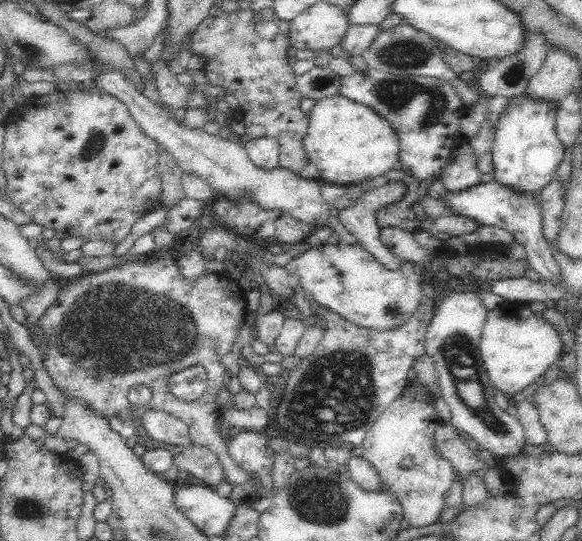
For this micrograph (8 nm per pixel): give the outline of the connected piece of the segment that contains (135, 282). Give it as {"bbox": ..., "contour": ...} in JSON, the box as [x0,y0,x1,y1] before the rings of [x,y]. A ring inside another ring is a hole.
{"bbox":[38,249,254,488],"contour":[[[163,249],[162,251],[154,251],[149,254],[146,254],[145,257],[142,256],[141,259],[135,260],[134,262],[127,262],[126,264],[111,267],[110,269],[106,269],[101,272],[85,272],[78,277],[72,278],[68,282],[65,282],[59,293],[56,295],[56,299],[54,302],[44,311],[43,316],[41,317],[38,326],[39,330],[41,330],[41,342],[45,342],[46,347],[43,348],[43,367],[45,371],[48,373],[51,381],[54,386],[60,391],[61,394],[64,394],[67,400],[71,398],[79,398],[79,402],[81,404],[85,404],[89,410],[93,410],[93,412],[97,412],[97,414],[103,416],[105,420],[107,420],[107,424],[110,423],[110,419],[117,413],[121,411],[128,411],[128,391],[136,385],[145,384],[145,386],[151,388],[152,398],[147,405],[144,405],[143,409],[132,409],[134,413],[134,420],[136,423],[136,433],[137,436],[141,439],[142,442],[145,443],[147,450],[154,450],[157,448],[167,449],[170,452],[181,453],[186,446],[183,445],[169,445],[165,442],[155,441],[144,428],[142,424],[142,419],[145,413],[149,410],[155,411],[163,411],[169,415],[173,415],[183,423],[187,424],[190,443],[193,446],[205,446],[209,448],[209,450],[215,452],[217,454],[217,460],[219,460],[219,464],[221,464],[221,469],[223,470],[223,475],[225,480],[231,484],[231,487],[234,488],[237,485],[243,485],[246,483],[253,483],[254,477],[239,467],[229,456],[227,442],[225,439],[225,435],[219,427],[217,427],[218,421],[221,419],[221,412],[217,410],[217,405],[215,404],[215,399],[217,399],[217,391],[223,387],[223,383],[225,383],[226,379],[229,377],[229,371],[222,363],[223,357],[229,354],[234,347],[233,342],[235,341],[235,337],[237,337],[237,333],[241,327],[243,327],[245,322],[245,317],[248,314],[248,310],[246,308],[246,298],[245,291],[239,285],[239,281],[229,278],[225,274],[221,274],[218,272],[213,273],[205,273],[201,277],[198,277],[196,280],[185,280],[181,274],[179,274],[179,268],[177,268],[176,262],[176,251]],[[192,365],[202,365],[206,372],[208,373],[208,386],[205,390],[205,393],[195,401],[191,403],[183,402],[177,400],[177,398],[173,397],[173,394],[169,393],[167,389],[167,379],[176,371],[181,371],[186,367],[191,367]]]}

